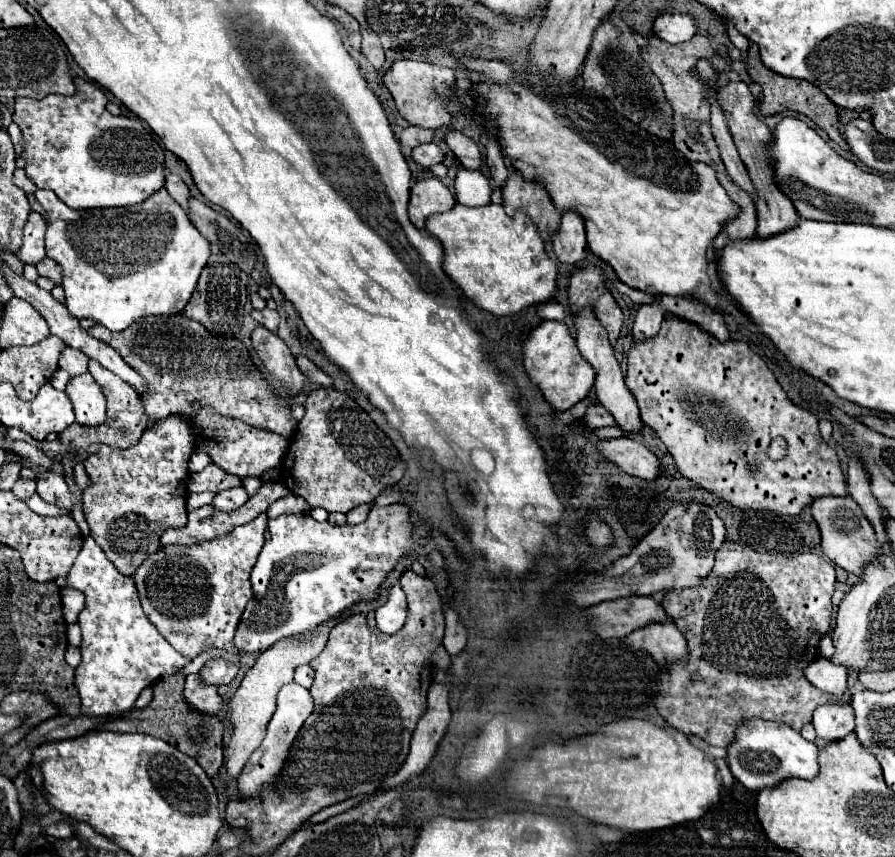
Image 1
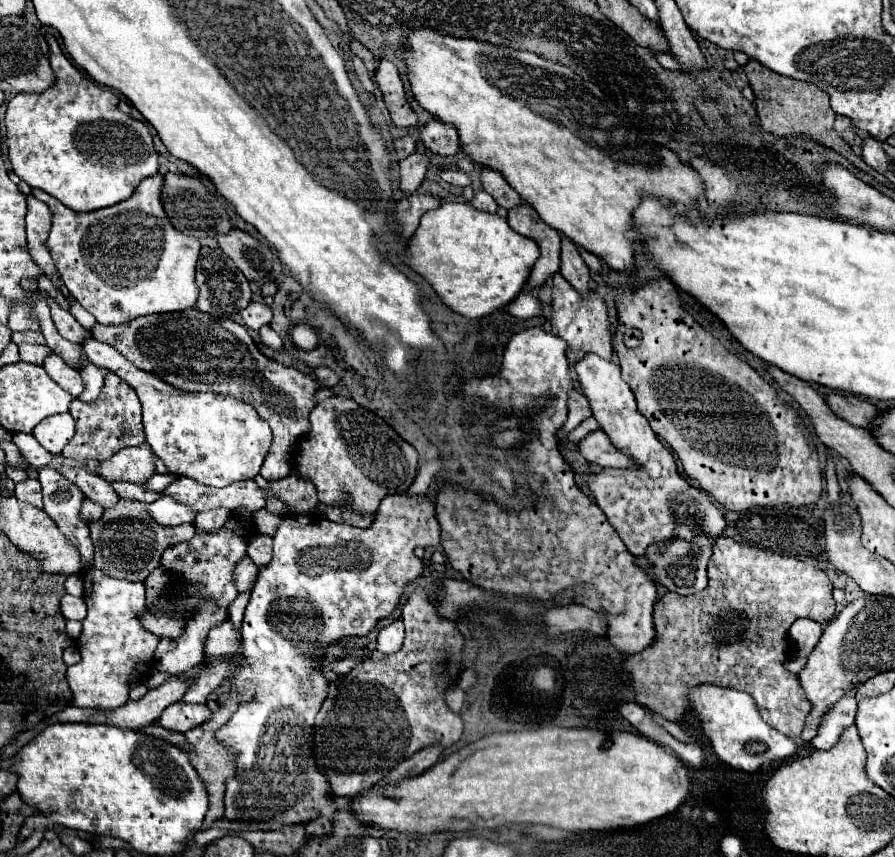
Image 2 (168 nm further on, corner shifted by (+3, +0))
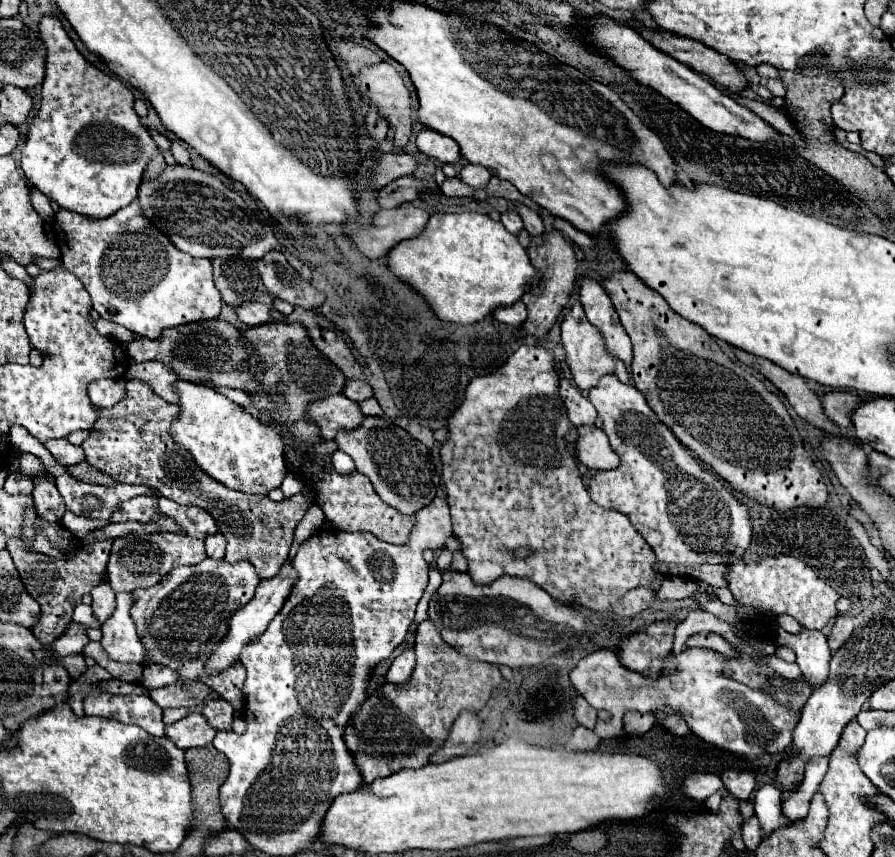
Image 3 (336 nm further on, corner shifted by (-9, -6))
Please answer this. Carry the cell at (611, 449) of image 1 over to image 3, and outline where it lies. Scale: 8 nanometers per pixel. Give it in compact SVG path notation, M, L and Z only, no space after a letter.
M596 426L578 428L580 440L576 442L578 460L594 470L614 470L620 464L618 454L610 448L608 436Z

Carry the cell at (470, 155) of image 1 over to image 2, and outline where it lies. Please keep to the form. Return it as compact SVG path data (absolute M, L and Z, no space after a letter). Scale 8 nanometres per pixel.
M428 120L420 128L420 138L422 138L424 146L432 154L438 154L438 156L454 156L460 148L456 130L452 130L452 126L442 124L438 120Z

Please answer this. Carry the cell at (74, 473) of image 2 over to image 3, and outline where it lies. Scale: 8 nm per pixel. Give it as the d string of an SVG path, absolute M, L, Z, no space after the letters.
M144 494L144 496L134 496L130 500L120 502L118 508L112 512L110 522L126 522L126 520L148 522L158 516L160 516L160 512L156 508L156 496Z

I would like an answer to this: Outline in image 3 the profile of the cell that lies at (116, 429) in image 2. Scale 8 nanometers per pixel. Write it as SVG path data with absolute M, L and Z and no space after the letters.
M128 380L126 396L120 402L112 408L96 408L96 412L96 422L82 444L88 464L114 476L122 484L148 484L174 502L206 508L228 542L224 556L228 562L248 560L256 566L260 578L276 576L288 560L292 528L296 528L296 520L300 520L310 506L302 494L274 502L262 494L244 494L216 484L216 480L192 464L192 456L188 456L184 448L176 448L176 444L170 442L168 430L170 422L176 418L176 406L162 400L146 384L136 380Z

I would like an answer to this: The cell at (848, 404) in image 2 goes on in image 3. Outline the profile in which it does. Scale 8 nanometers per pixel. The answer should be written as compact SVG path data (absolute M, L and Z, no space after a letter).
M828 392L822 396L822 406L824 406L824 414L838 424L840 428L846 428L848 432L852 432L854 424L852 424L852 412L862 404L862 398L856 394L848 394L848 392Z

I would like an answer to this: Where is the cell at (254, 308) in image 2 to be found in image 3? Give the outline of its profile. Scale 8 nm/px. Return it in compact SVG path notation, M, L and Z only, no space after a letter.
M252 302L252 304L244 304L240 308L236 308L238 312L238 318L240 322L244 324L250 324L250 326L260 326L260 324L268 324L272 322L272 314L270 314L270 308L264 306L264 304L258 304L258 302Z

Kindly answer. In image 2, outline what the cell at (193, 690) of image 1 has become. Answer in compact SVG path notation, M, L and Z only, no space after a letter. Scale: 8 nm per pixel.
M176 702L172 706L168 706L160 718L158 718L158 726L174 730L174 732L188 732L204 722L208 722L208 718L212 716L210 708L206 704L184 704L184 702Z

